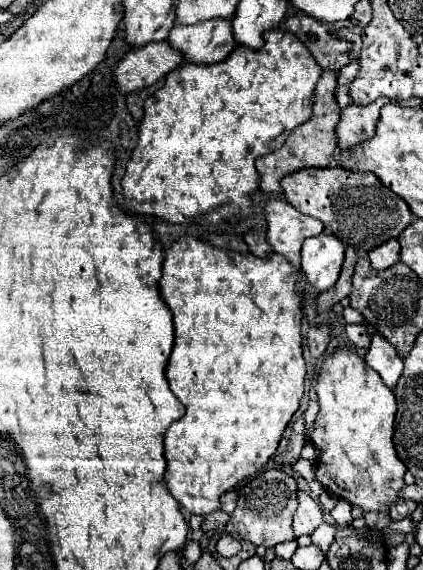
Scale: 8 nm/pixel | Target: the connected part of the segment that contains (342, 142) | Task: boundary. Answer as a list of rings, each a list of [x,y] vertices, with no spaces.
[[[380,98],[372,104],[360,106],[360,104],[348,104],[342,108],[340,124],[336,128],[336,138],[340,148],[350,148],[354,144],[360,144],[376,132],[376,122],[380,118],[380,108],[386,104],[386,98]]]

